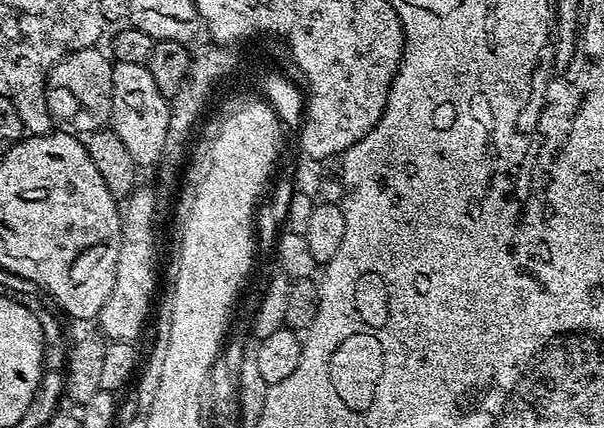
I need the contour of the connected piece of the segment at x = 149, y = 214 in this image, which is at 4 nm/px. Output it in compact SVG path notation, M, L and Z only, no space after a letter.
M136 186L126 203L121 211L121 241L117 253L117 273L113 281L113 293L109 293L109 301L105 301L101 313L97 317L97 324L99 323L100 327L98 330L108 340L116 343L130 343L138 340L138 335L143 331L143 322L146 321L150 311L150 315L152 314L153 304L157 299L157 289L155 293L155 221L157 221L157 214L155 212L154 190L150 186Z

